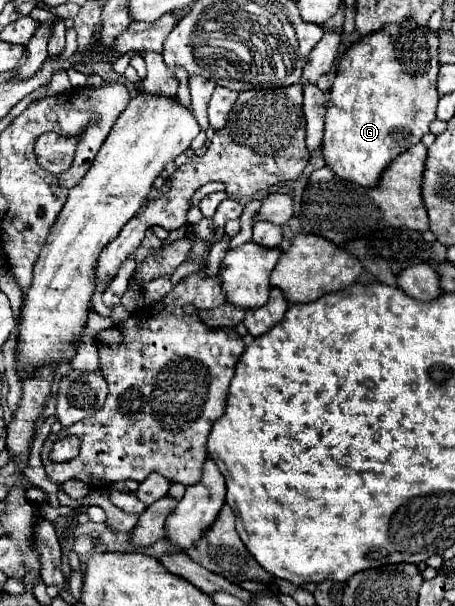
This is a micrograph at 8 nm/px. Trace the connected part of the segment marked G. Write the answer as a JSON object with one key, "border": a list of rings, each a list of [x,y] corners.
{"border":[[[401,21],[401,23],[387,23],[383,25],[383,29],[379,29],[377,33],[365,35],[361,37],[357,43],[353,43],[345,55],[341,57],[339,65],[337,65],[337,75],[335,81],[331,85],[329,91],[329,101],[327,101],[327,113],[325,113],[325,135],[323,135],[323,159],[325,163],[345,181],[363,185],[363,187],[375,187],[377,179],[381,175],[381,171],[401,153],[407,151],[409,147],[417,145],[421,141],[421,137],[425,133],[429,133],[429,125],[435,119],[435,109],[437,109],[437,101],[439,101],[439,93],[437,93],[437,73],[439,73],[439,35],[435,31],[429,29],[429,25],[419,25],[417,21]]]}

